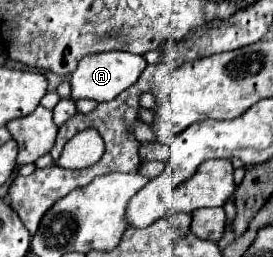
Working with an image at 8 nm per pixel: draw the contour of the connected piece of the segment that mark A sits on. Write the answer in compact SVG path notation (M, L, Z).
M102 52L102 54L84 56L78 62L76 72L70 76L72 100L80 100L80 98L90 98L94 102L114 100L120 92L128 90L140 78L144 68L146 68L144 56L138 56L132 52Z

